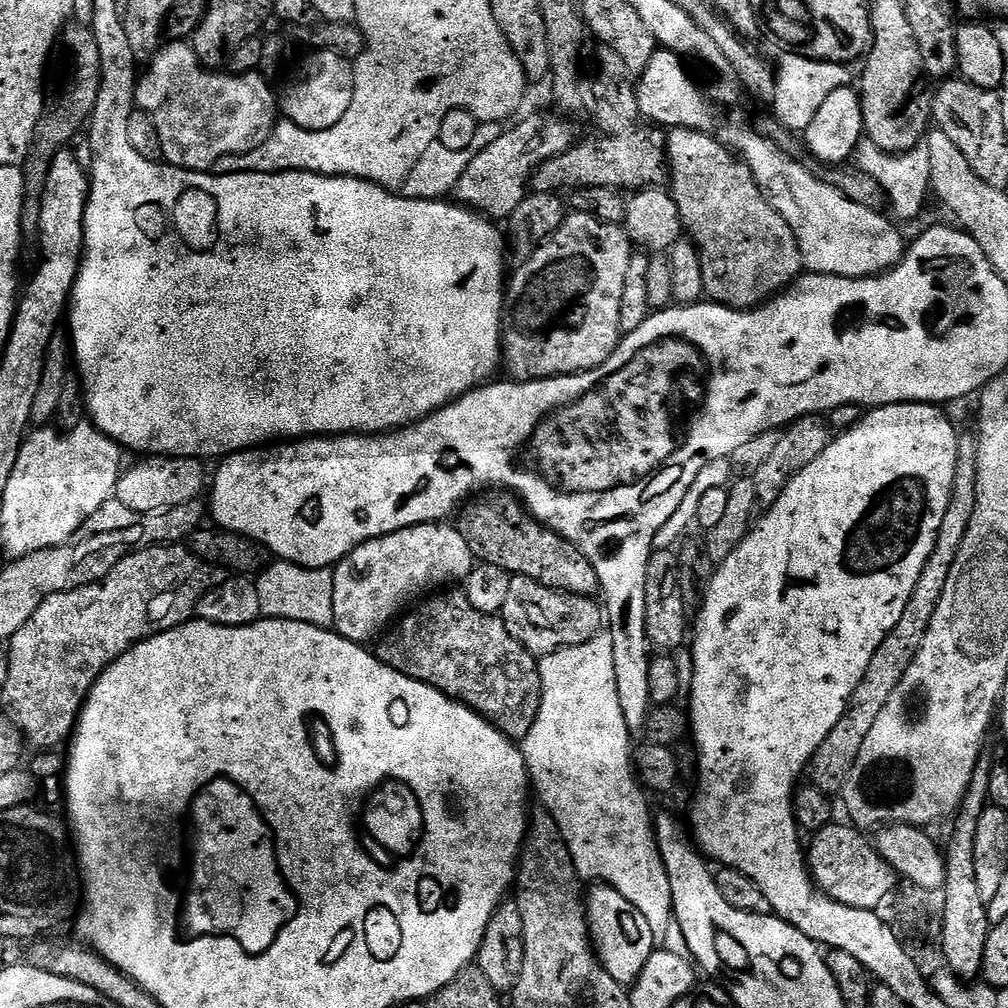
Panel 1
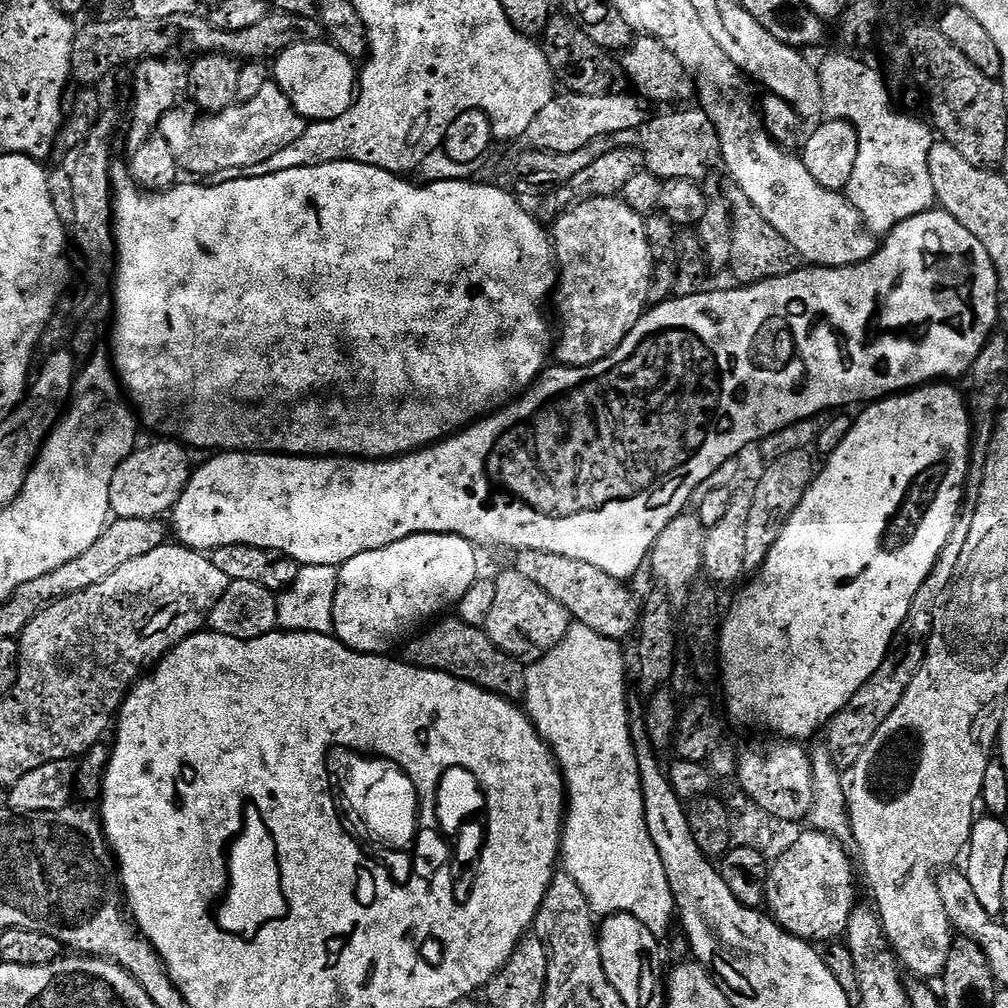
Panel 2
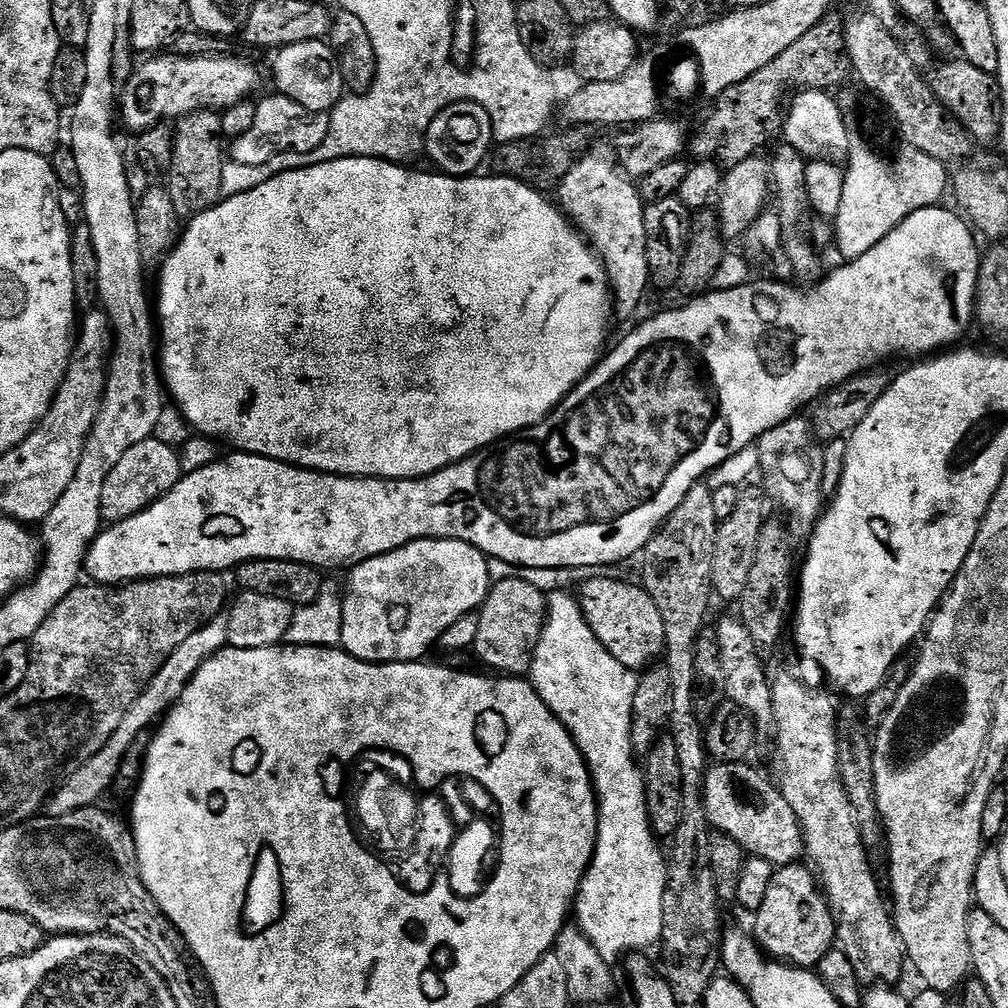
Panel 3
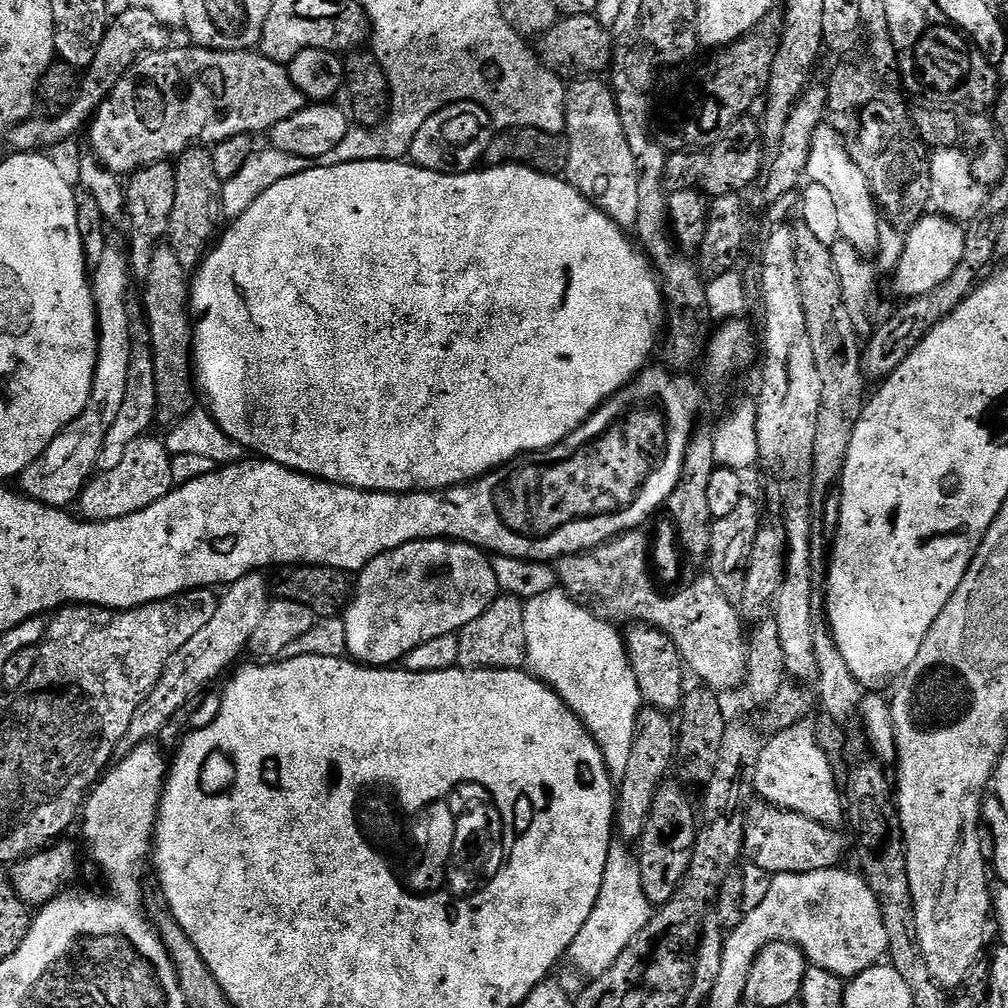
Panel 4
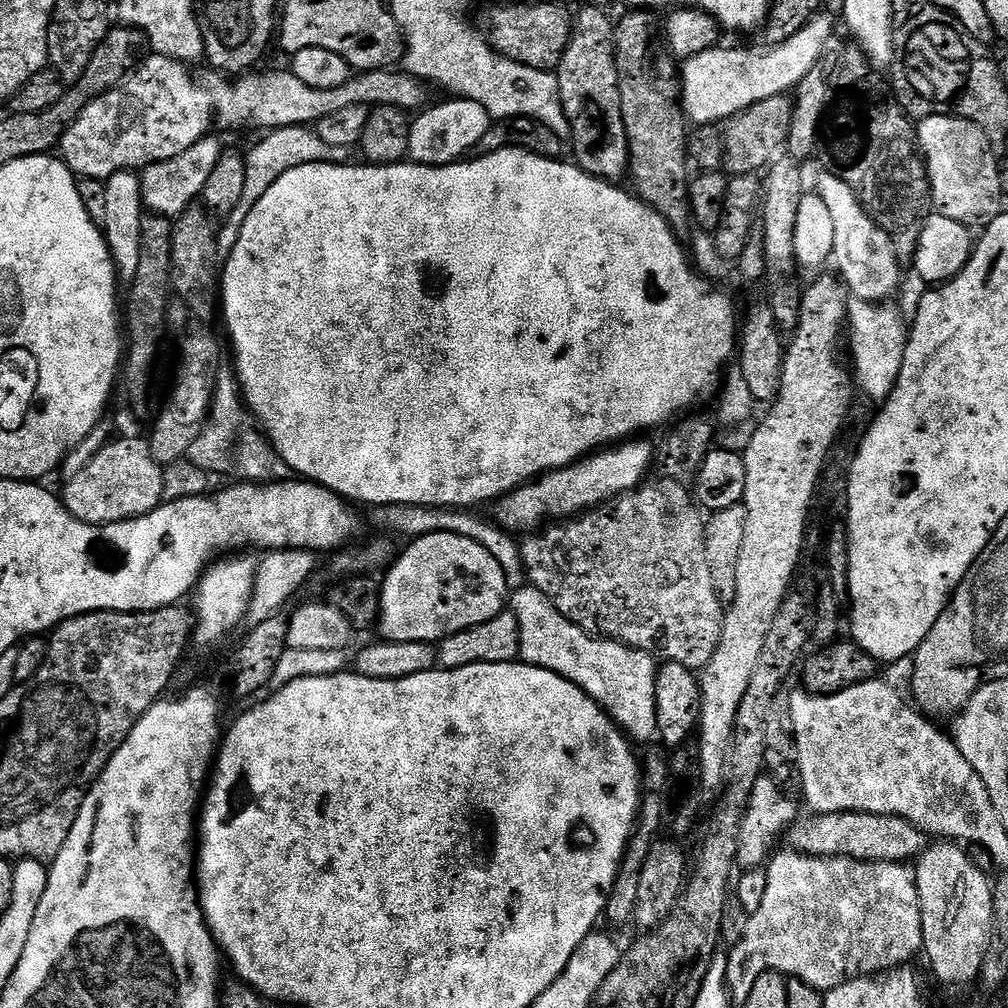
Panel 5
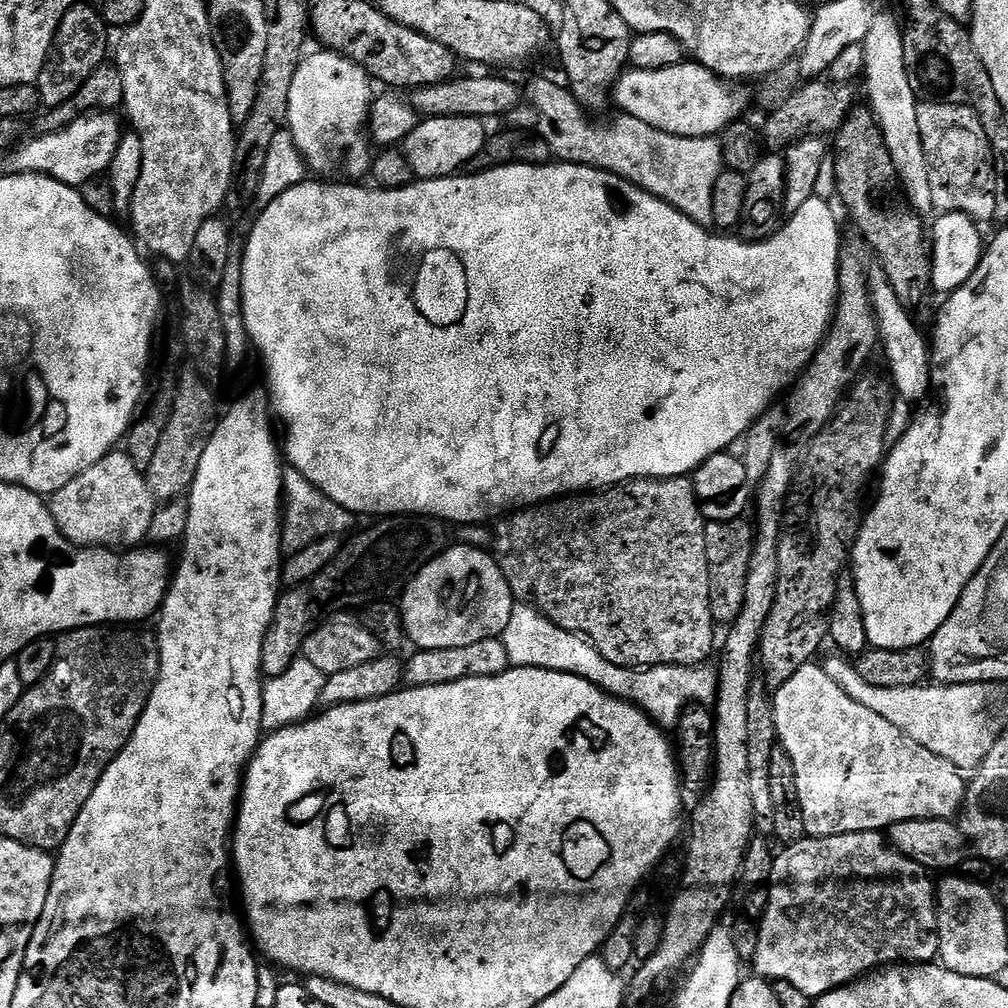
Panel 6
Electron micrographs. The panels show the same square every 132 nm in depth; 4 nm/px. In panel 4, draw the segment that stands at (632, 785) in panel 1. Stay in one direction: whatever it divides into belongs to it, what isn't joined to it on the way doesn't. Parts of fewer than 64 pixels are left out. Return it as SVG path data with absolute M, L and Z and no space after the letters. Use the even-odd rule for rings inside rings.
M553 590L529 599L524 606L527 671L553 688L572 713L588 727L602 750L613 781L626 778L626 765L634 746L640 709L644 706L629 660L625 637L615 623L572 599L563 590ZM613 843L610 854L606 858L606 874L602 878L602 890L598 894L598 902L594 910L590 910L590 918L586 918L586 926L578 930L578 938L568 947L567 959L587 978L595 978L606 974L610 966L634 942L634 938L650 922L654 906L643 893L637 857L627 852L625 845Z

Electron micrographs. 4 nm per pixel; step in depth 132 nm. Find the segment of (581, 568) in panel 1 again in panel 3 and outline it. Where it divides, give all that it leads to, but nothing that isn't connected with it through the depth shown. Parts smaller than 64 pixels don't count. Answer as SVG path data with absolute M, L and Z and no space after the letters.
M611 575L593 578L578 588L578 601L582 614L594 630L598 642L630 670L643 670L659 661L664 655L664 627L662 614L654 606L654 598L639 583L627 584L612 580Z

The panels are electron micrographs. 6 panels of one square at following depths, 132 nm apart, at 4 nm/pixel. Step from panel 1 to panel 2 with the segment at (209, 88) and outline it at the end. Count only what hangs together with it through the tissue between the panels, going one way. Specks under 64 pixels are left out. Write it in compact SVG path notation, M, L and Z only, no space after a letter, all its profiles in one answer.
M269 82L262 86L262 90L254 98L244 103L233 102L223 112L213 112L201 115L201 120L192 121L186 113L181 110L167 112L162 118L158 129L159 135L170 142L170 150L176 159L177 169L193 172L196 178L215 178L219 172L239 173L250 166L258 166L266 162L266 158L274 158L278 150L286 150L290 142L298 142L302 138L306 121L294 110L294 106L282 94L275 82Z

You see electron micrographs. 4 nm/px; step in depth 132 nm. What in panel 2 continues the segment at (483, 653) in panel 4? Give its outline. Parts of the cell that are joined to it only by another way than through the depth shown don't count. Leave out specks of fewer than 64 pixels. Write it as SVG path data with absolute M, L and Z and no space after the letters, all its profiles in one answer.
M518 570L504 572L494 580L494 606L490 618L486 618L484 631L494 646L514 659L531 662L542 659L554 646L566 638L569 628L573 627L572 616L546 590L534 586L530 578L522 578Z

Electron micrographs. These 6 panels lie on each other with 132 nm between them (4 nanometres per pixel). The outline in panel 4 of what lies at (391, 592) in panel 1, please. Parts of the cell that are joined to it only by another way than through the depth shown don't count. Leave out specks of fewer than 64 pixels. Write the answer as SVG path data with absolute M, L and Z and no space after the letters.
M411 540L401 548L391 548L374 558L359 573L352 598L342 613L347 655L365 666L399 665L410 650L430 642L430 638L459 633L461 628L482 615L497 595L492 561L481 549L459 540Z

